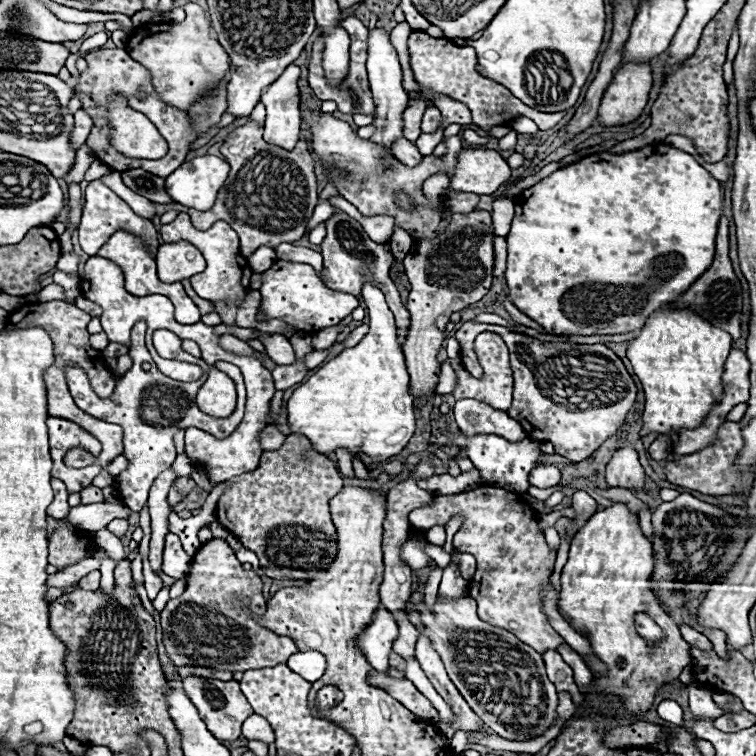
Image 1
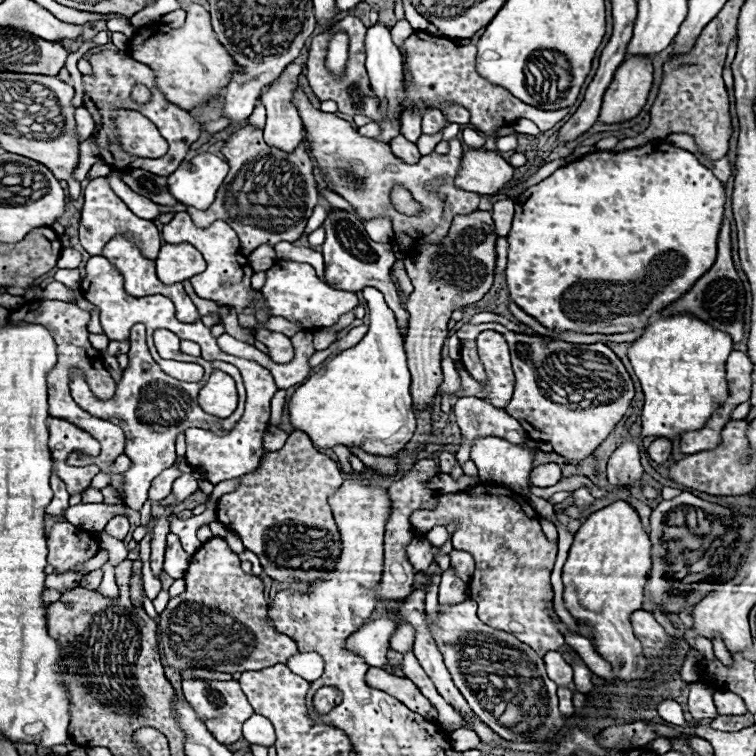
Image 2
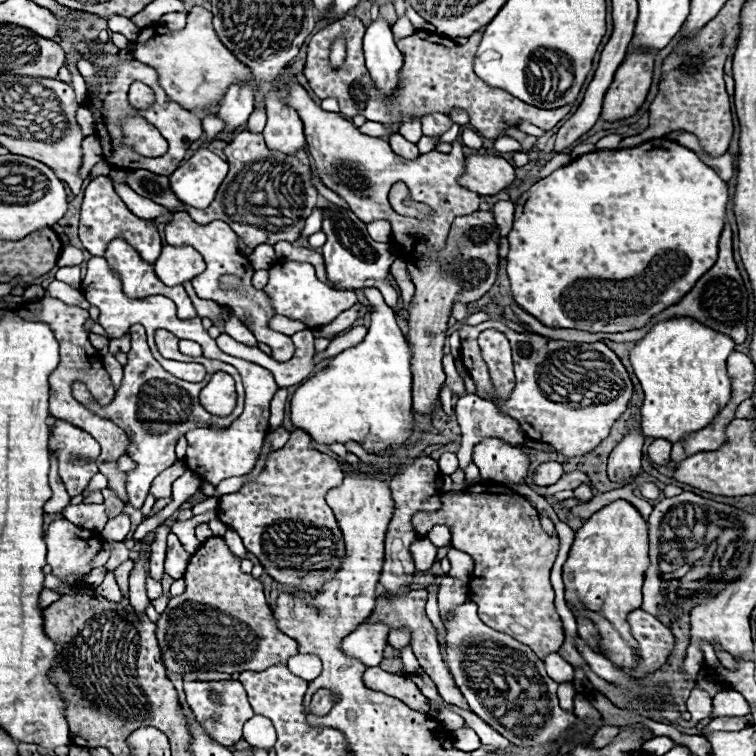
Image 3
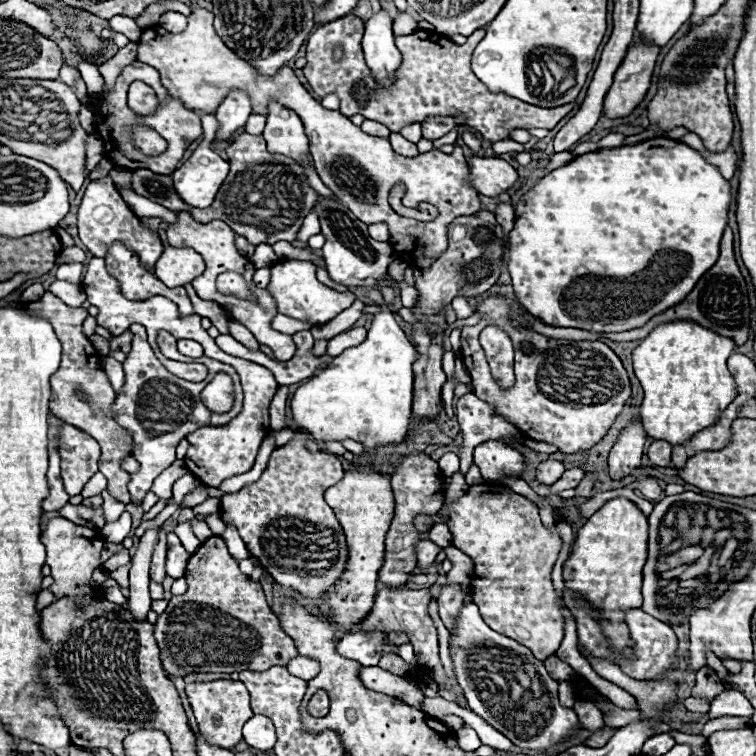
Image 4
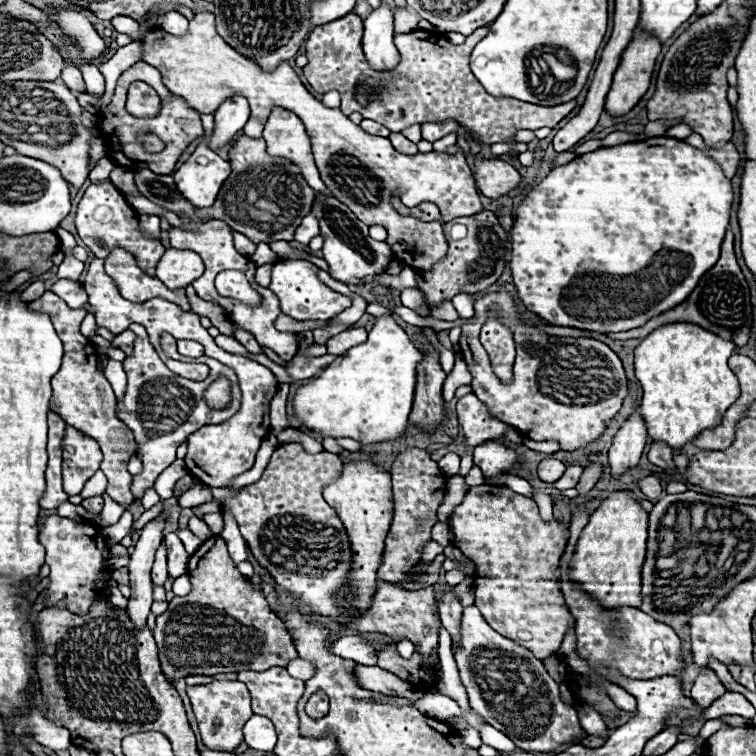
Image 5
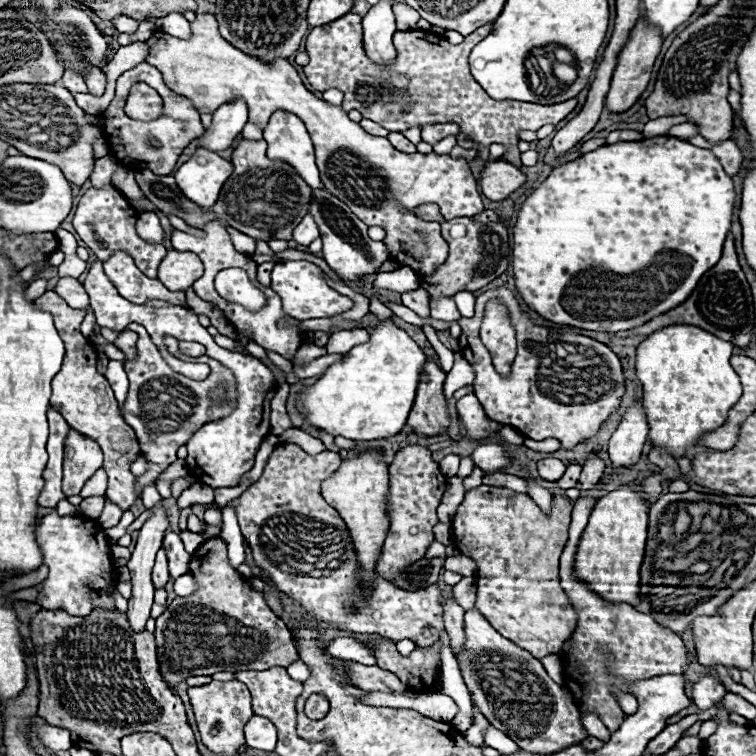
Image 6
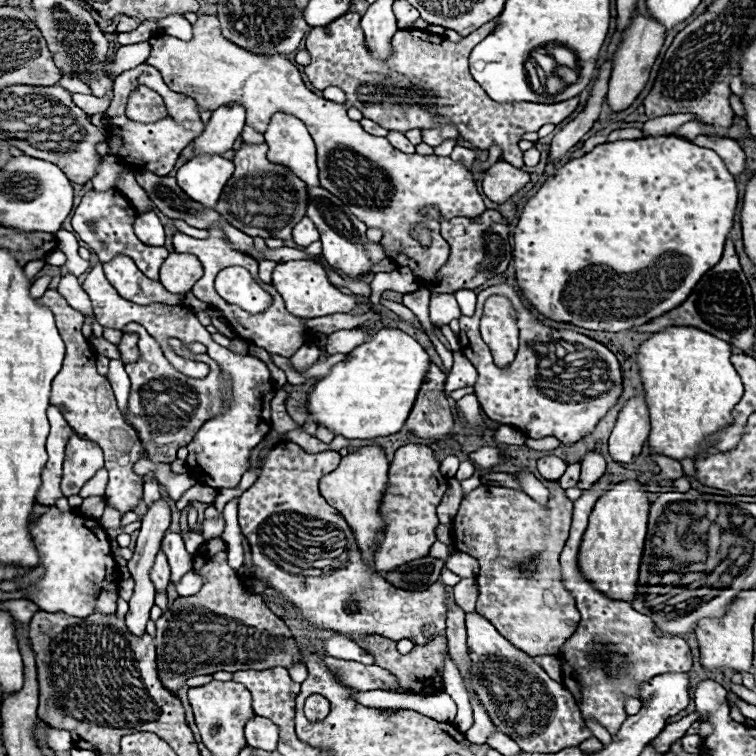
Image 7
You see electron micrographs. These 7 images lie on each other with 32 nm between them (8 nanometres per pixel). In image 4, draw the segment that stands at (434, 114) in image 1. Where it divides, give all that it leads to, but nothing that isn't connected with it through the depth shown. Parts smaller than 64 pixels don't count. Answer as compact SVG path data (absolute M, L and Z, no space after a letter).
M430 118L422 122L422 136L438 140L442 138L442 134L448 134L452 128L456 128L458 124L454 122L454 118Z

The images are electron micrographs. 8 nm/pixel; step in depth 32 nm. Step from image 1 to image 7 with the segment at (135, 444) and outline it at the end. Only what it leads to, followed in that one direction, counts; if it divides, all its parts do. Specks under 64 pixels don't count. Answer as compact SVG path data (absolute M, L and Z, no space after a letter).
M132 322L130 326L124 326L122 332L138 336L138 348L142 354L142 358L136 364L126 364L126 372L132 380L130 402L128 402L130 416L128 418L132 420L134 428L138 430L138 436L142 440L142 446L148 452L148 458L154 462L172 462L172 460L176 460L176 450L180 446L188 446L192 442L192 438L194 438L196 430L202 426L202 422L220 414L215 410L222 402L222 372L220 372L218 364L212 358L208 358L208 354L196 356L192 352L186 352L186 358L210 364L210 374L206 378L184 376L164 358L160 344L142 326Z

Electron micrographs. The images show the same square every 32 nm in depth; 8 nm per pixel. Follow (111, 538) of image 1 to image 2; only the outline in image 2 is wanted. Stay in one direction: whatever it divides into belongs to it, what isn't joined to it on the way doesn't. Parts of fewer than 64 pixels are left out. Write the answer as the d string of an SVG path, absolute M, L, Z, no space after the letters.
M100 532L100 546L102 550L108 550L110 552L110 564L112 566L118 566L122 560L128 558L128 548L122 540L116 540L116 538L110 538L106 532Z

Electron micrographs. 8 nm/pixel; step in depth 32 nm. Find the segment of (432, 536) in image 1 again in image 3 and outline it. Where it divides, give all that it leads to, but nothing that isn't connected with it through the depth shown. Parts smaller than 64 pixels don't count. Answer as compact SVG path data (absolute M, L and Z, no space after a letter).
M438 524L438 526L434 526L434 528L426 534L426 538L428 538L434 546L442 548L442 546L448 546L448 544L450 544L450 530L448 530L448 526Z

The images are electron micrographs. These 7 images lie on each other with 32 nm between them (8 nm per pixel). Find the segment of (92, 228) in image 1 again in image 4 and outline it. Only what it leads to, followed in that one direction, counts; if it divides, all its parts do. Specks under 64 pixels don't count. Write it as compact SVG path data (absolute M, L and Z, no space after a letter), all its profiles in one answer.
M110 178L90 182L90 186L86 188L80 208L78 208L78 232L80 232L80 240L84 242L84 246L94 256L104 258L108 248L114 242L122 242L126 248L130 248L132 252L138 254L140 264L146 266L150 272L154 272L154 262L158 262L158 258L162 256L162 250L164 250L160 238L142 226L140 218L128 208L128 204L122 200L122 196L118 194L118 190Z

